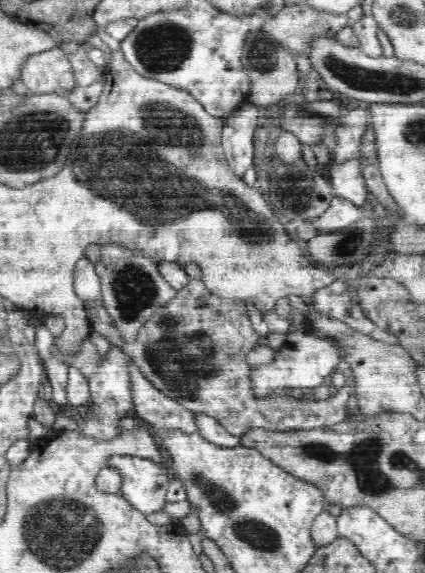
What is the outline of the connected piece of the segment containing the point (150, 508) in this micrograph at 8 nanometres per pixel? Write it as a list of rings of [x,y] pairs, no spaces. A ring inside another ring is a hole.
[[[115,457],[109,464],[122,469],[125,476],[121,493],[144,516],[163,510],[171,476],[153,459]]]

